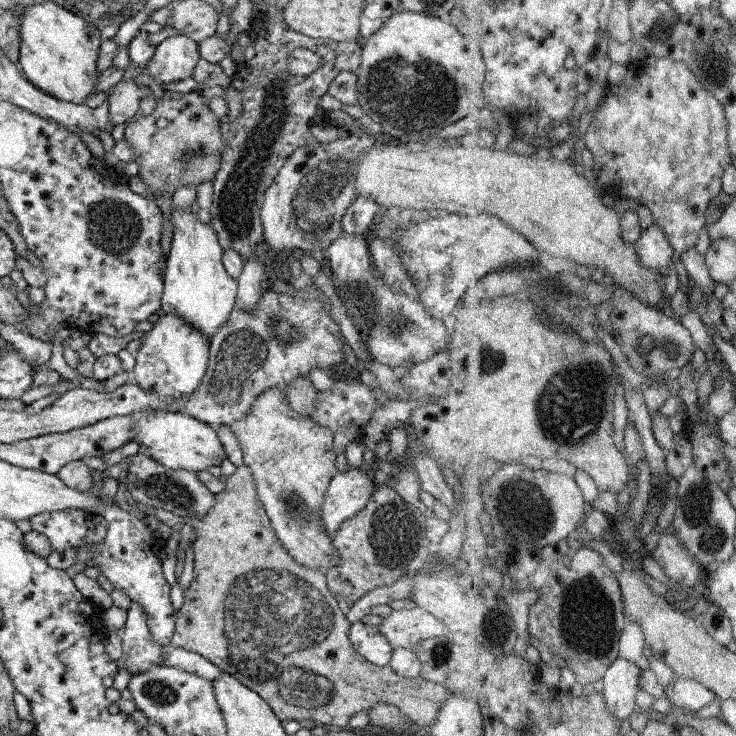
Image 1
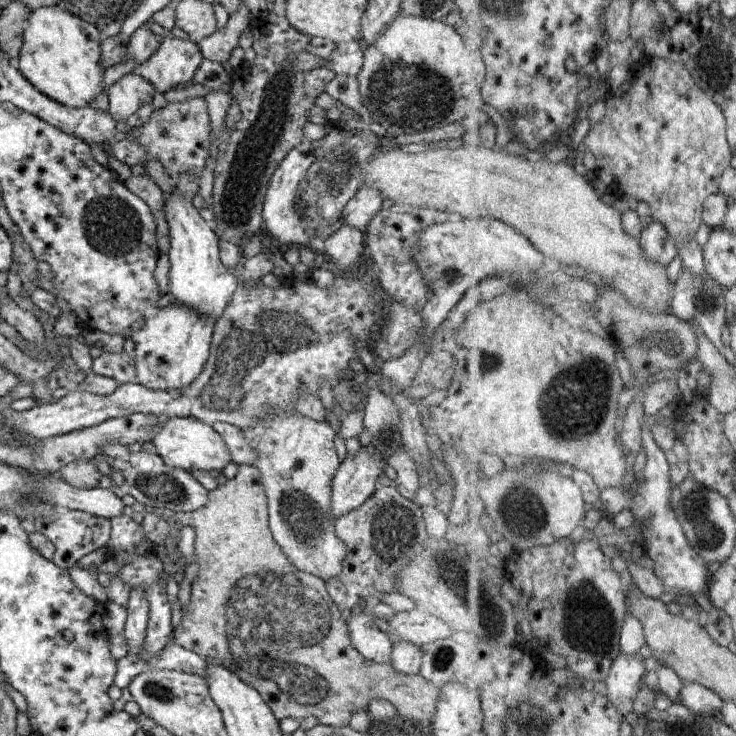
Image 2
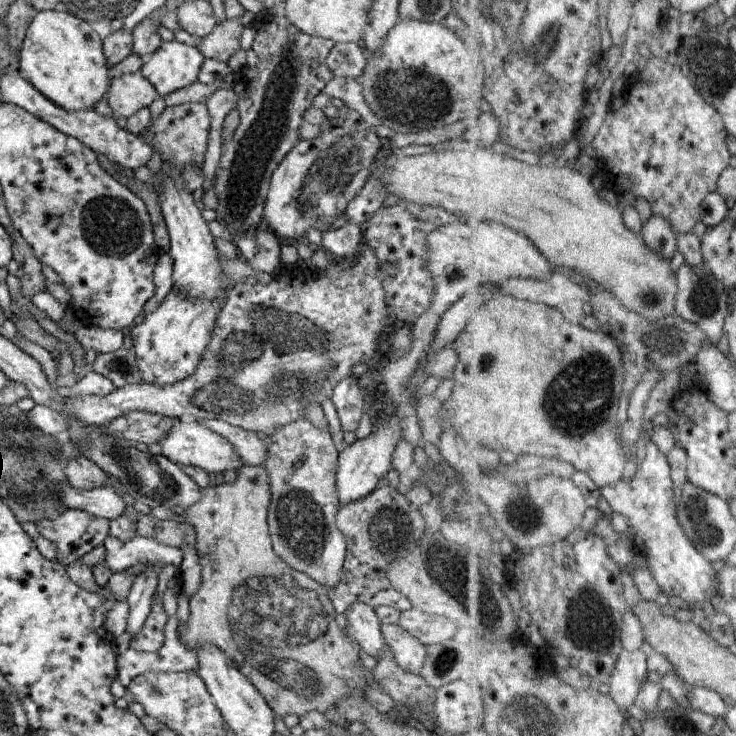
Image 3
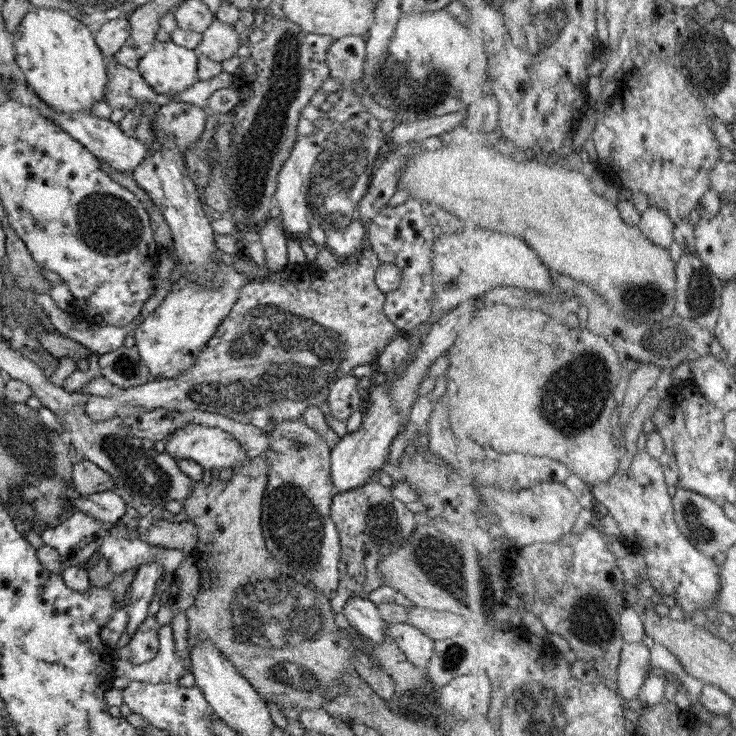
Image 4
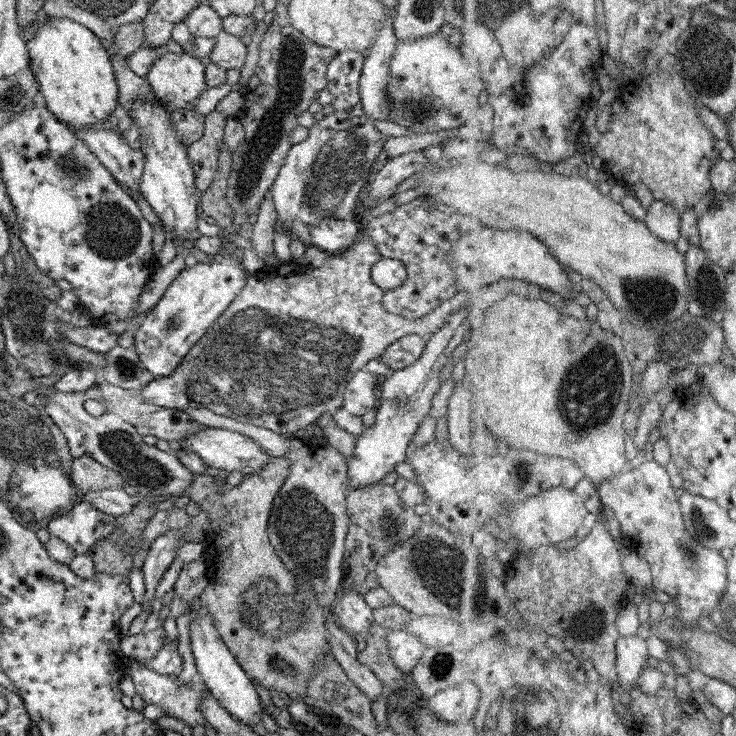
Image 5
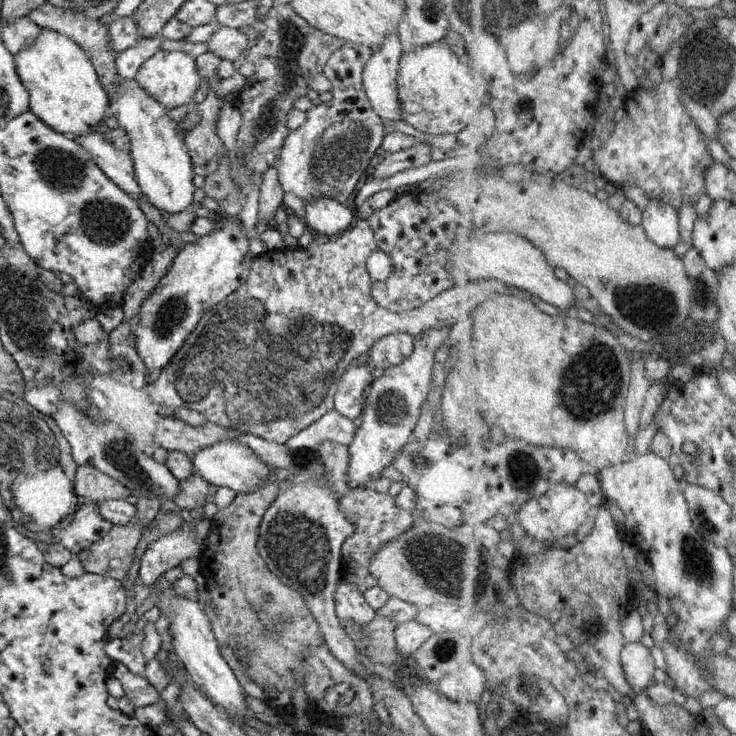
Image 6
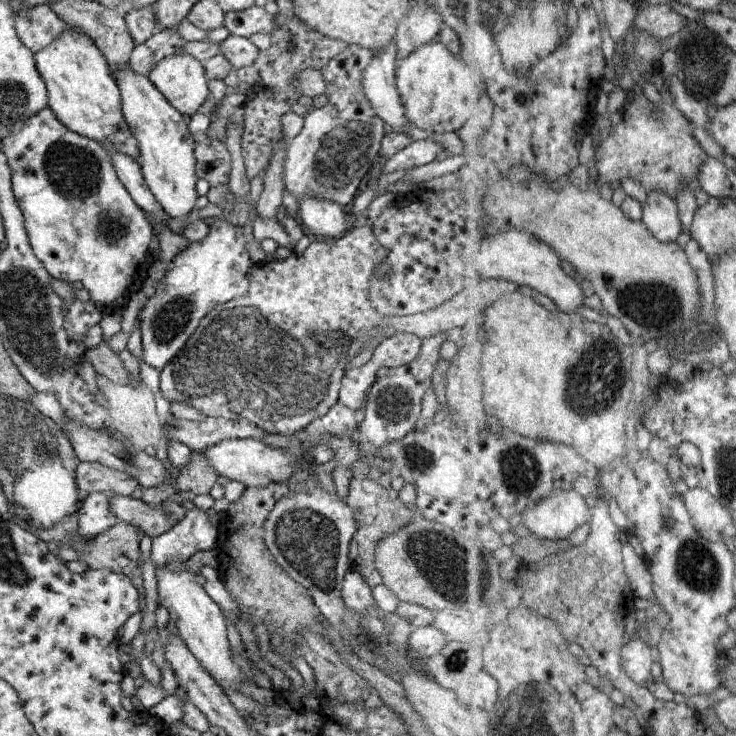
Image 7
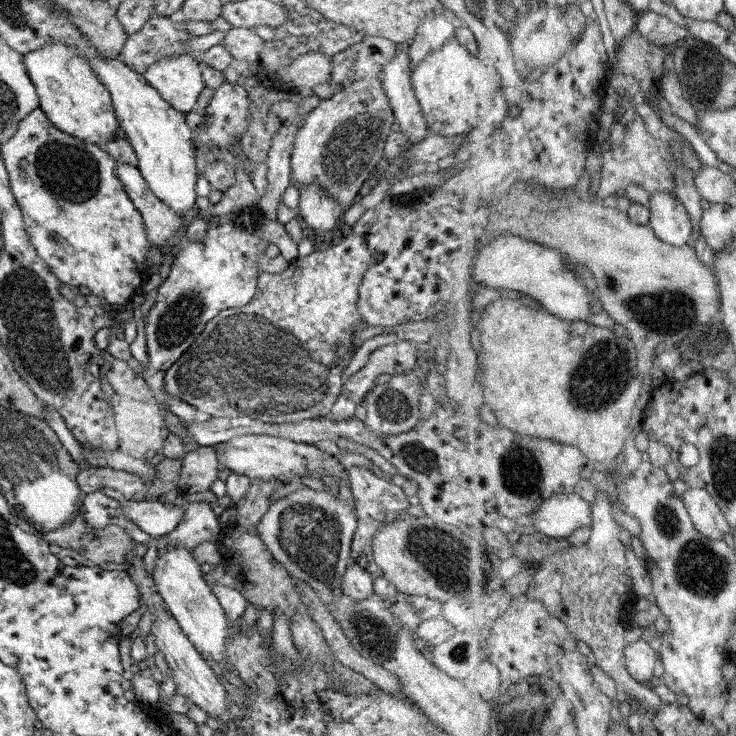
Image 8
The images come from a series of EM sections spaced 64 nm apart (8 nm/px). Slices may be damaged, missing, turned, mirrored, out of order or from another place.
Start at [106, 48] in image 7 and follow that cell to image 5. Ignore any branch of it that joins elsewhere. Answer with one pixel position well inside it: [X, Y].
[131, 87]

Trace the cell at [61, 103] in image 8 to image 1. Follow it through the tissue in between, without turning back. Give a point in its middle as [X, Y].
[60, 52]

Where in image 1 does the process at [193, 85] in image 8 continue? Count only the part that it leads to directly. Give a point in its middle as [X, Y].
[176, 59]

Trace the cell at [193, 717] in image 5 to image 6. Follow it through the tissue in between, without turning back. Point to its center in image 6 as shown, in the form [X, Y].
[137, 690]

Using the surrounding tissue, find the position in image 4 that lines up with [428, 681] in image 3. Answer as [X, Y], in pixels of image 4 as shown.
[433, 676]

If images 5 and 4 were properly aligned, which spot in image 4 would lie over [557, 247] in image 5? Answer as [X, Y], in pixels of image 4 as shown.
[548, 252]

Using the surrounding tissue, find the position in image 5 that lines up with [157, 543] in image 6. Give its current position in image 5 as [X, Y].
[165, 532]

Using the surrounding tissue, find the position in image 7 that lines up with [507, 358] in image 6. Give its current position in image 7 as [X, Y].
[511, 356]

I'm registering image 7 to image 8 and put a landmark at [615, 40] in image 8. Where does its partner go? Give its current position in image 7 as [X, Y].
[612, 32]

